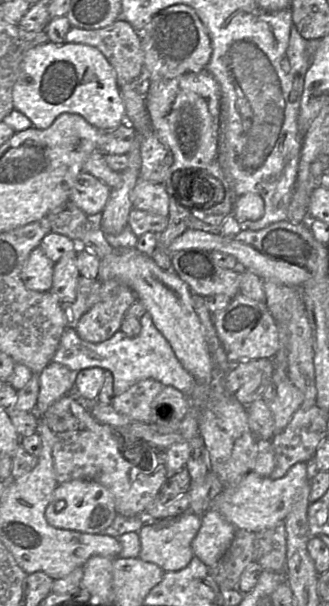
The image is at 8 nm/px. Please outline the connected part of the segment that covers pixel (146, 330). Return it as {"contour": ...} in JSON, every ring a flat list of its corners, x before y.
{"contour":[[150,314,140,319,141,330,135,337,128,337,120,330,110,339,101,343,91,343,81,339,72,328,66,328,61,336,52,362,62,364,74,372,98,367,109,371,113,376,113,394,124,393,135,383,144,379,154,379,164,386,172,386,190,398,196,381,183,367,169,342,155,327]]}

